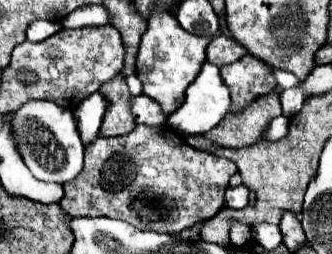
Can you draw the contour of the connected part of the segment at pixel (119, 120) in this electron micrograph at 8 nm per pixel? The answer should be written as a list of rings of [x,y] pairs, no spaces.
[[[117,75],[115,79],[101,85],[103,95],[109,99],[109,109],[105,113],[101,135],[103,137],[115,137],[115,135],[127,135],[135,127],[135,119],[131,115],[131,95],[125,85],[125,77]]]

